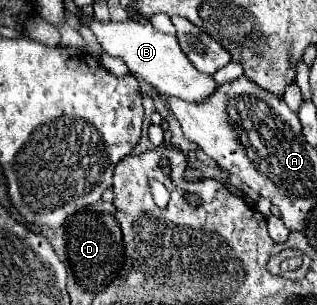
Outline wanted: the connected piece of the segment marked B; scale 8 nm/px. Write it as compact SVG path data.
M86 19L84 23L88 23L92 27L94 35L102 43L104 53L108 53L112 57L122 57L126 61L130 73L136 75L138 79L146 81L148 85L152 85L160 95L178 97L178 99L188 101L188 103L202 103L210 95L216 93L216 89L218 89L216 81L210 75L200 73L190 63L190 59L182 53L178 39L174 35L160 33L152 25L140 25L134 21L98 23L94 19Z

